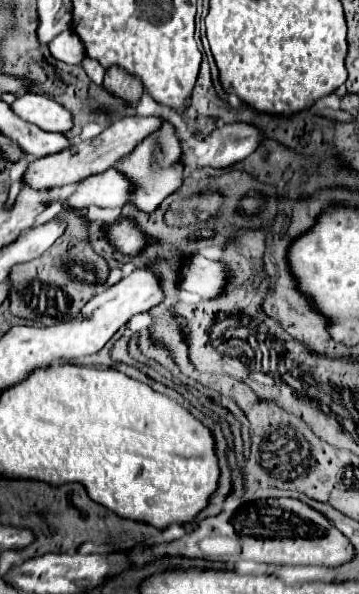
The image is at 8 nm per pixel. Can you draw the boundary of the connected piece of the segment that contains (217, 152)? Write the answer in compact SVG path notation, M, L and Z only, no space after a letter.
M244 122L218 124L218 128L204 138L204 142L208 144L208 152L204 156L196 156L192 148L186 148L180 156L180 164L184 166L184 170L192 166L226 168L250 156L262 140L264 134L258 126Z

